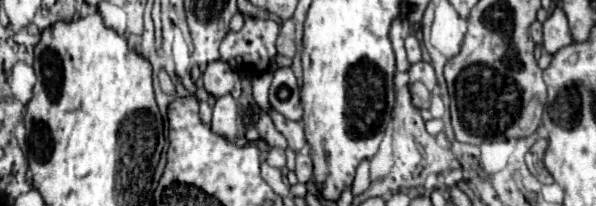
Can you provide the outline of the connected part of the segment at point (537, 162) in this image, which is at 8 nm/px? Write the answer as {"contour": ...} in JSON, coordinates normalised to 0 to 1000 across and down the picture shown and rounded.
{"contour":[[[899,680],[899,699],[889,718],[889,738],[883,748],[883,796],[886,796],[886,825],[909,883],[909,893],[926,893],[926,854],[923,835],[916,825],[909,767],[913,767],[913,728],[919,709],[919,680]]]}

